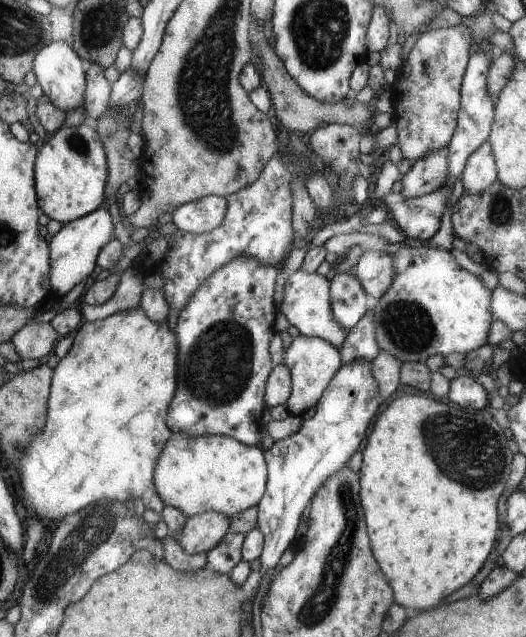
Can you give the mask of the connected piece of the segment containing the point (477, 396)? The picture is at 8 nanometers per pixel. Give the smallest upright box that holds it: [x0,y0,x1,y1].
[447,377,487,410]

